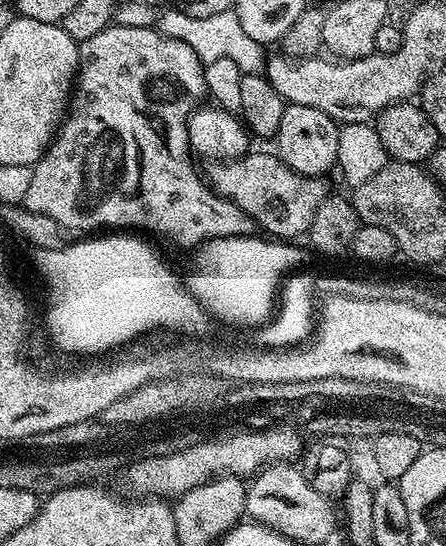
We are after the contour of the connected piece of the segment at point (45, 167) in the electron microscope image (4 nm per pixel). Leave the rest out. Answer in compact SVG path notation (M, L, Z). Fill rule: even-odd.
M112 23L106 29L97 31L91 39L78 42L79 46L79 72L73 86L73 96L69 102L69 108L63 118L63 124L59 127L54 141L45 151L45 155L33 167L33 179L29 182L29 191L25 194L22 207L29 212L36 212L39 215L48 216L62 226L64 230L80 229L80 234L87 235L90 229L95 231L143 231L148 229L159 237L168 237L179 245L196 247L203 242L216 240L219 237L245 237L256 232L257 226L241 207L237 207L229 199L219 196L213 192L207 184L204 174L195 170L191 162L193 150L187 138L187 120L189 115L208 96L207 83L203 70L205 64L198 57L197 51L187 42L180 41L174 35L166 37L158 33L155 27L133 27L132 25L120 25Z

